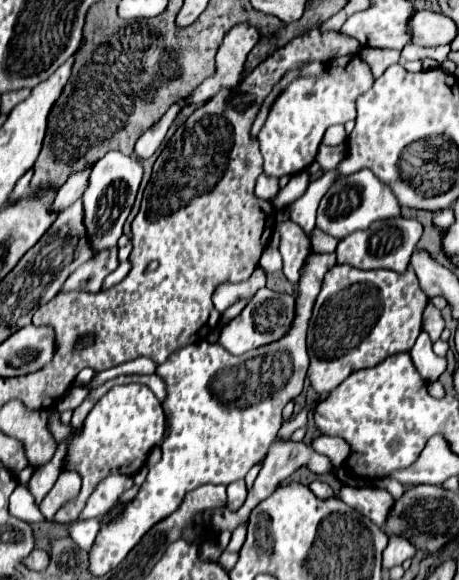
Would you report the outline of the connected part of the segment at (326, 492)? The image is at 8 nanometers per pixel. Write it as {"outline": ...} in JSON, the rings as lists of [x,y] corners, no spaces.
{"outline":[[[319,480],[313,481],[309,485],[309,488],[317,497],[319,497],[319,499],[327,499],[334,495],[332,488],[328,484]]]}

